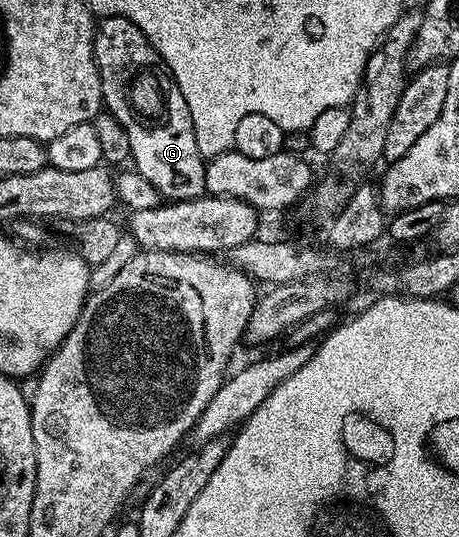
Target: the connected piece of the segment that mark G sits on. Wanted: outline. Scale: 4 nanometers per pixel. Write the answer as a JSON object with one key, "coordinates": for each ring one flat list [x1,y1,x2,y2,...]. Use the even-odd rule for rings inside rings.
{"coordinates":[[101,17,93,31,93,57,97,60,97,70,101,80,101,99,104,108,119,123,123,123,123,131,127,131,127,139,131,139,131,161,136,172,143,175,156,187,158,194,165,199,187,201,206,192,205,167,201,152,195,147,195,131,191,123,191,111,187,111,187,103,173,81,172,76,163,72,161,56,151,47,151,43,139,31,135,23,122,17],[142,85,145,89,153,89,161,85,161,113,136,113,129,106,129,92]]}

